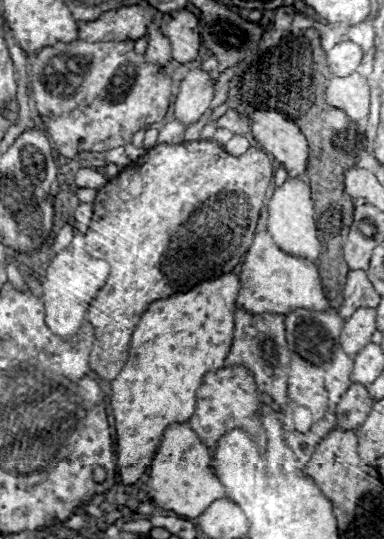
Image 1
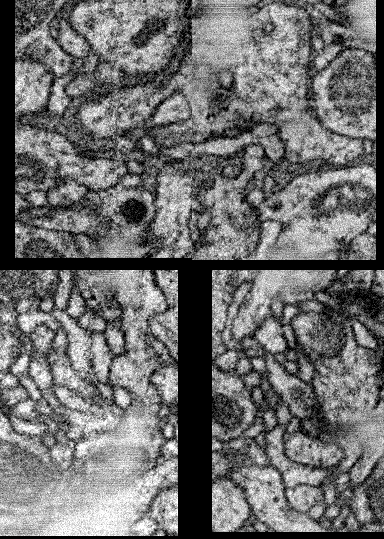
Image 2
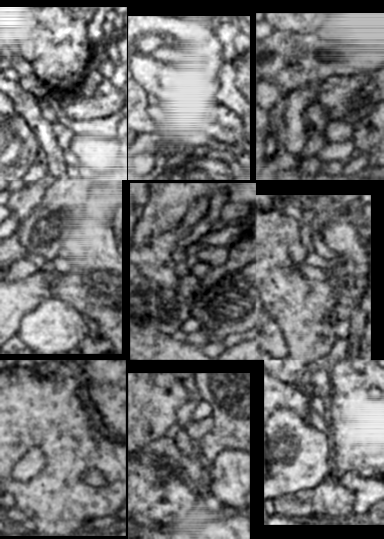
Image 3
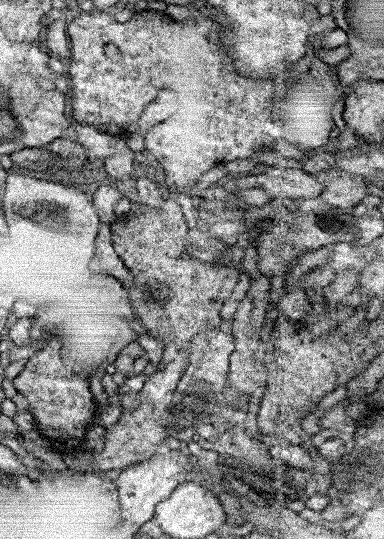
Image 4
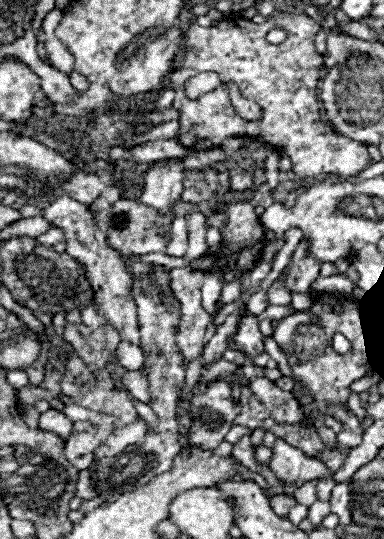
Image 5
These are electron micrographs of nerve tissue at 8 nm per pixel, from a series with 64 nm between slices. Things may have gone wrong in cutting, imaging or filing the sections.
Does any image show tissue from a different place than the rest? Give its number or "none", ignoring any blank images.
1

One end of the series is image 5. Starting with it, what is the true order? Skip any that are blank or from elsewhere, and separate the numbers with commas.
5, 2, 3, 4

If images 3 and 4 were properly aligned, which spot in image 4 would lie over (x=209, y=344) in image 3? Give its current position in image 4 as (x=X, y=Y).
(x=335, y=521)

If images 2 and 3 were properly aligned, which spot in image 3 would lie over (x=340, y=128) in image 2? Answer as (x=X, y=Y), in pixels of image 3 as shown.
(x=298, y=483)

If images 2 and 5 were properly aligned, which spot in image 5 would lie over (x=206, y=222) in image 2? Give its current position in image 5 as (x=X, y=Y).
(x=214, y=232)

